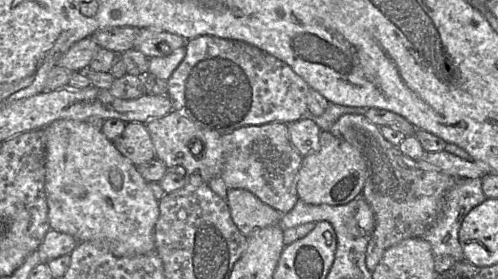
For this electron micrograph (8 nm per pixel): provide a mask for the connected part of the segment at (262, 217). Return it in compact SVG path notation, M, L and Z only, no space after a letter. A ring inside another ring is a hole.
M228 189L227 204L234 224L245 237L261 228L280 224L282 218L280 212L245 189Z

